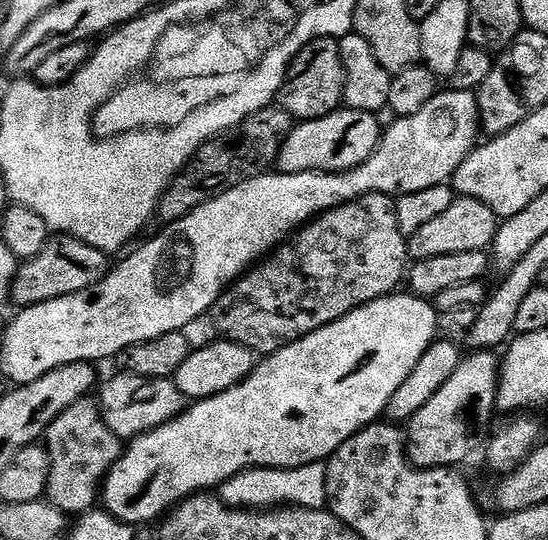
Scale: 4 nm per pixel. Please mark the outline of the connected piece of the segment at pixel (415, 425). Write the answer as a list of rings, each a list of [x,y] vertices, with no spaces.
[[[479,350],[462,360],[451,380],[447,380],[447,384],[431,396],[431,401],[409,419],[405,453],[409,455],[410,462],[420,470],[430,470],[440,466],[457,468],[462,465],[460,462],[467,461],[473,449],[482,445],[485,429],[497,410],[497,381],[500,375],[496,353]]]

